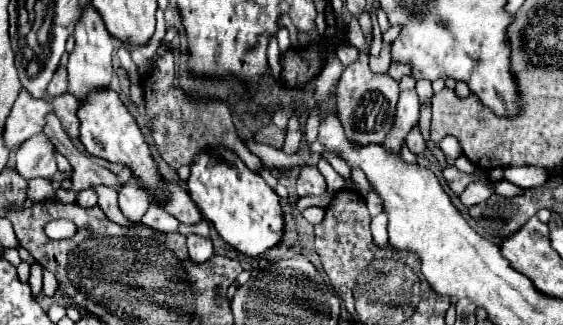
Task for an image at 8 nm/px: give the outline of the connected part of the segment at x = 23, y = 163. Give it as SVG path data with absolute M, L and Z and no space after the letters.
M36 134L28 138L16 152L16 170L24 180L46 178L50 180L56 174L54 146L46 134Z

